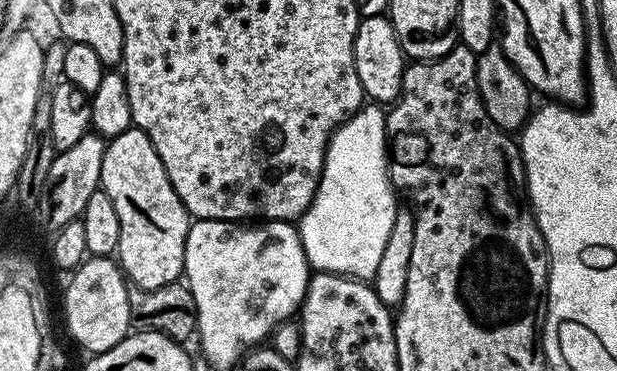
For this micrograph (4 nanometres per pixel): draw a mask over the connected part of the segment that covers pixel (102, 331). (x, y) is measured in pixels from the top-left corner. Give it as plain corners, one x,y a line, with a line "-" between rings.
90,257
85,261
78,264
74,268
72,274
69,276
70,284
66,287
66,327
70,330
70,335
83,347
84,350
90,351
86,353
97,353
99,351
107,351
112,349
115,345
122,340
125,335
131,334
132,320
130,318
130,302
128,301
128,280
119,264
110,257

